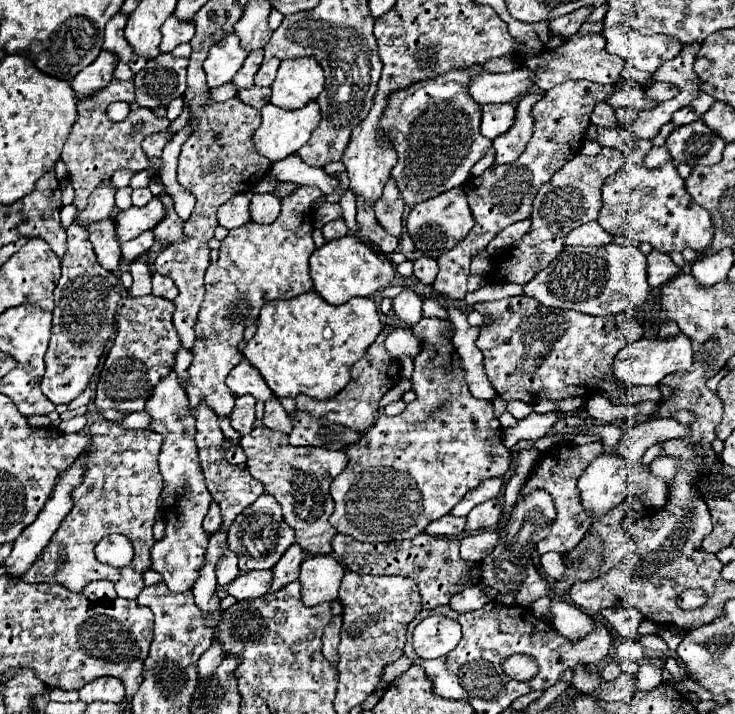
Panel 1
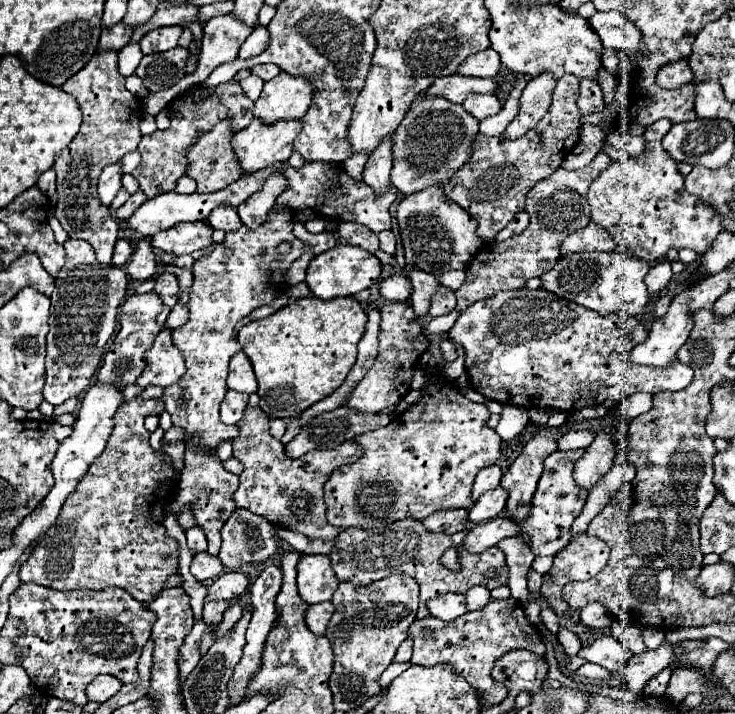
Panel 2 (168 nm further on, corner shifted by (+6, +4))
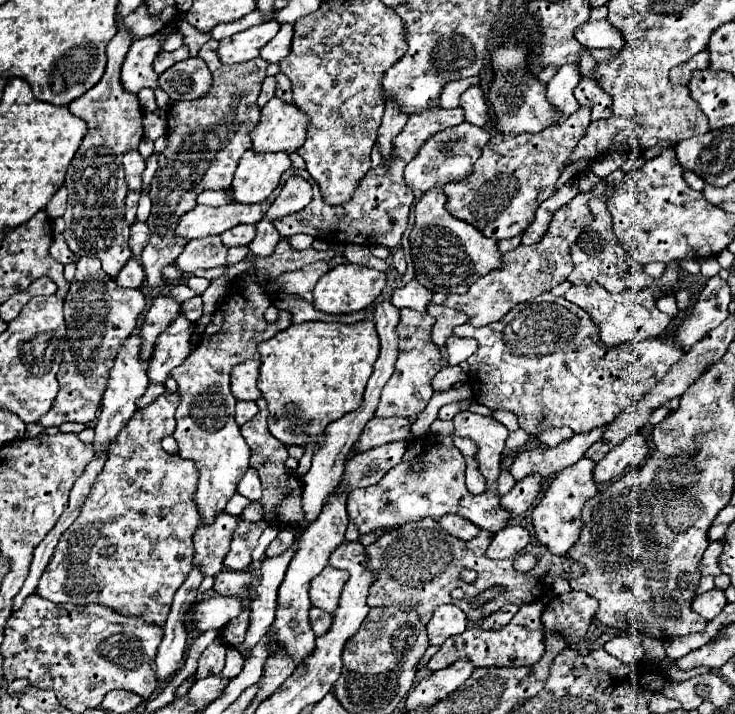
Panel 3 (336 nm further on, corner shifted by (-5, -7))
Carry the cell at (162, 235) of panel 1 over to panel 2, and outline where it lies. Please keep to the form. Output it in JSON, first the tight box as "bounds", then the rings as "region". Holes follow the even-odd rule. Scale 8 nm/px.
{"bounds":[152,222,212,254],"region":[[[180,222],[168,230],[162,230],[152,236],[152,246],[156,250],[180,254],[192,254],[210,246],[212,228],[202,222]]]}

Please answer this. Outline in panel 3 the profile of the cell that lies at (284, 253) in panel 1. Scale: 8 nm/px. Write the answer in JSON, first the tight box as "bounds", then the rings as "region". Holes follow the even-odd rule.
{"bounds":[171,239,345,525],"region":[[[281,239],[271,257],[255,259],[255,255],[249,255],[247,259],[255,261],[257,271],[249,271],[243,277],[233,279],[225,301],[213,313],[213,321],[207,325],[205,333],[201,335],[197,349],[179,367],[171,371],[171,377],[179,383],[179,393],[181,393],[181,403],[175,413],[177,429],[173,437],[179,443],[179,457],[191,459],[199,467],[201,477],[193,501],[197,505],[203,525],[211,525],[215,521],[215,515],[219,515],[225,509],[227,501],[237,493],[237,483],[241,481],[243,473],[249,469],[251,451],[241,435],[239,425],[235,423],[237,399],[233,397],[229,387],[231,367],[247,359],[259,359],[257,345],[261,341],[271,339],[279,331],[287,329],[293,319],[291,313],[279,313],[275,323],[267,323],[263,319],[267,291],[259,291],[259,279],[279,277],[285,271],[285,265],[289,265],[289,271],[295,271],[313,261],[329,261],[337,257],[337,253],[343,255],[343,249],[345,247],[339,249],[329,247],[325,253],[315,249],[293,251],[287,239]]]}

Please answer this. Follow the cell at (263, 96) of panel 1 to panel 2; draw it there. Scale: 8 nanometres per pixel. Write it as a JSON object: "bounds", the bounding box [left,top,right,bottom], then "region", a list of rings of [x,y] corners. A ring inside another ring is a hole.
{"bounds":[240,76,264,100],"region":[[[248,76],[246,80],[240,82],[244,94],[250,98],[250,100],[258,100],[260,98],[260,92],[262,92],[262,86],[264,86],[264,80],[260,80],[258,76]]]}

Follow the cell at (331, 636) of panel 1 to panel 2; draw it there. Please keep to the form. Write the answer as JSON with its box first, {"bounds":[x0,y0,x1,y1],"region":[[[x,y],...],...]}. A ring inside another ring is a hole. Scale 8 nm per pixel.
{"bounds":[306,602,334,636],"region":[[[320,602],[320,604],[312,604],[306,612],[306,626],[316,634],[316,636],[324,636],[328,622],[332,618],[334,606],[330,602]]]}

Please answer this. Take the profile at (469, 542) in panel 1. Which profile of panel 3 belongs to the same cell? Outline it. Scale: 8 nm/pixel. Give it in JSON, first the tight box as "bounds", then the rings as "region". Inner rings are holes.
{"bounds":[487,525,531,559],"region":[[[509,525],[503,531],[495,533],[489,549],[487,549],[487,557],[491,559],[507,559],[517,555],[521,549],[527,547],[527,543],[531,541],[531,535],[525,527],[517,527],[517,525]]]}

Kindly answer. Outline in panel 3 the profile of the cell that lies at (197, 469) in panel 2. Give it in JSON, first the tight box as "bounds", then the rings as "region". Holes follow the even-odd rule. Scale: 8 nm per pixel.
{"bounds":[193,513,239,577],"region":[[[221,513],[215,517],[213,525],[199,525],[193,543],[195,543],[195,555],[193,565],[201,569],[205,577],[215,577],[223,567],[223,557],[229,551],[231,535],[235,529],[235,523],[239,517],[231,517],[227,513]]]}

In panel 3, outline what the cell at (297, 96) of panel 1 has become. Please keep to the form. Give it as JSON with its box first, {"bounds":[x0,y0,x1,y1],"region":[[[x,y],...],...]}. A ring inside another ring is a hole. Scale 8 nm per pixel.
{"bounds":[251,97,307,153],"region":[[[273,97],[263,109],[257,127],[251,131],[251,149],[255,153],[295,153],[305,143],[307,115]]]}

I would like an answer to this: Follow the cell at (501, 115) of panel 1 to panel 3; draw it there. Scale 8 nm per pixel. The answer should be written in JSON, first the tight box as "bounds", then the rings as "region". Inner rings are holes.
{"bounds":[459,85,489,127],"region":[[[471,85],[461,97],[459,97],[459,107],[465,113],[465,121],[477,127],[487,127],[489,117],[487,117],[487,101],[479,85]]]}

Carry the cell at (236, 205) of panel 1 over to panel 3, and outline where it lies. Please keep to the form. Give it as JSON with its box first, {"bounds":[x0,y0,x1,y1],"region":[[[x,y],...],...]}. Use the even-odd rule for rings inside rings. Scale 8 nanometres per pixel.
{"bounds":[221,225,255,247],"region":[[[243,225],[243,227],[231,227],[221,235],[221,241],[225,247],[239,247],[249,245],[255,239],[255,225]]]}

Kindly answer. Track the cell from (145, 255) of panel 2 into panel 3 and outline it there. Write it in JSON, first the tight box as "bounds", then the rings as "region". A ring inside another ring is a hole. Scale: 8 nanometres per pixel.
{"bounds":[141,39,267,297],"region":[[[215,39],[207,41],[199,57],[207,63],[209,71],[213,73],[213,87],[195,103],[175,103],[169,109],[167,117],[167,141],[169,145],[159,155],[159,167],[155,171],[151,183],[151,215],[149,215],[149,229],[151,241],[141,253],[141,265],[147,273],[145,281],[145,295],[159,297],[165,293],[165,281],[161,277],[161,269],[165,265],[175,263],[183,247],[189,239],[177,237],[175,227],[181,215],[189,213],[197,205],[197,195],[205,189],[227,189],[231,187],[231,179],[241,155],[251,147],[251,129],[259,123],[259,105],[257,97],[261,91],[261,83],[267,77],[267,65],[261,57],[225,65],[217,55],[219,43]]]}

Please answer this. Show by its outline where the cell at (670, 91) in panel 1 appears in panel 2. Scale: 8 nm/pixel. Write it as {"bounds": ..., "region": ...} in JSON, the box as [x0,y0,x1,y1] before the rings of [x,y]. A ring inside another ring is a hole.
{"bounds":[656,60,694,90],"region":[[[678,60],[678,62],[662,66],[656,76],[656,84],[666,90],[674,90],[674,88],[680,88],[690,82],[694,82],[694,76],[692,76],[692,70],[688,68],[686,60]]]}

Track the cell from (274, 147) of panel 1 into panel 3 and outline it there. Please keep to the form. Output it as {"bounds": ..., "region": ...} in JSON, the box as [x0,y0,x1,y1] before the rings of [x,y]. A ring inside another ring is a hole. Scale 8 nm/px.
{"bounds":[233,151,291,205],"region":[[[245,151],[241,157],[235,177],[233,177],[233,199],[235,203],[251,205],[265,201],[273,189],[279,185],[281,175],[291,167],[291,159],[283,153],[279,155],[255,155],[255,151]]]}

